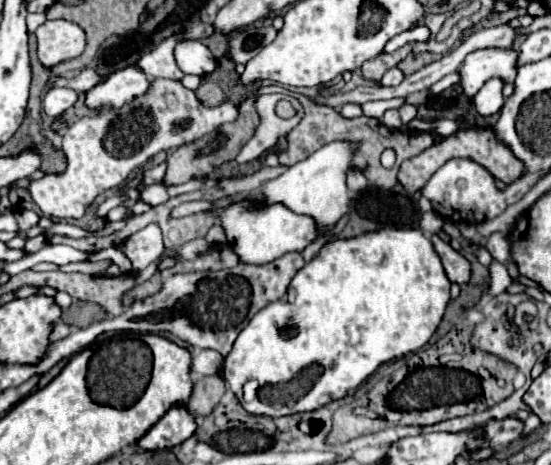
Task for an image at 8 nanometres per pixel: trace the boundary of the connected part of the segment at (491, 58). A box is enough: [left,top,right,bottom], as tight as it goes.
[458,47,518,97]

